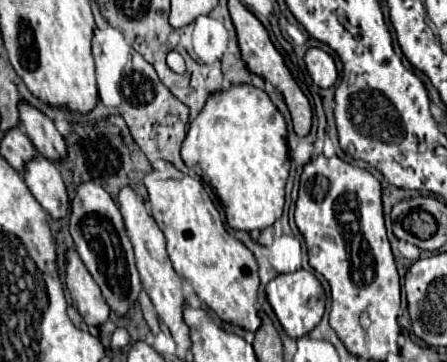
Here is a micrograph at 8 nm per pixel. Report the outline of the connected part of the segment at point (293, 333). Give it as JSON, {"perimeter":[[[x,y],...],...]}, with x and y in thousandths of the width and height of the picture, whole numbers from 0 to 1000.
{"perimeter":[[[685,743],[622,760],[617,771],[609,771],[595,787],[595,815],[600,815],[600,831],[604,831],[617,876],[626,881],[635,914],[658,936],[694,920],[716,892],[716,881],[725,870],[729,809],[720,798],[720,782],[707,771],[707,760],[685,749]]]}

